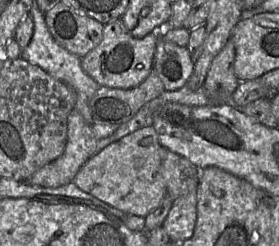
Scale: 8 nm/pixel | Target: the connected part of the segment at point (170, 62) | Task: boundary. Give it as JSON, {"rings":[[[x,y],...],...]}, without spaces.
{"rings":[[[159,35],[153,68],[165,90],[173,91],[185,86],[193,73],[194,64],[187,47],[168,41]]]}

